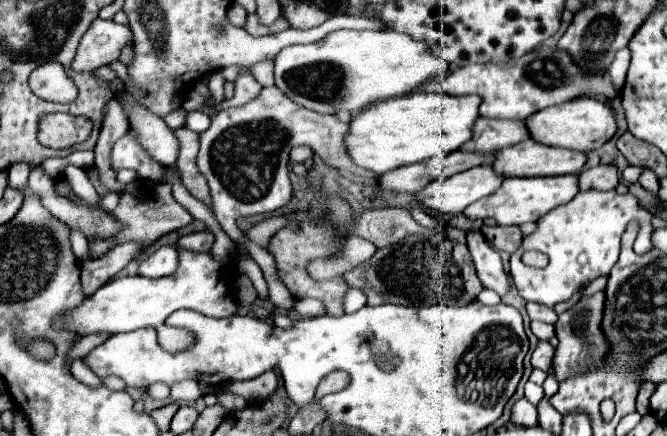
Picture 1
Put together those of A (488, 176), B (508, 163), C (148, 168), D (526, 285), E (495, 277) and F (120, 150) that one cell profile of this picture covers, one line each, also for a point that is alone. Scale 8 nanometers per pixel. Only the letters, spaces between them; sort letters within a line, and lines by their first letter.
A
B
C F
D
E

